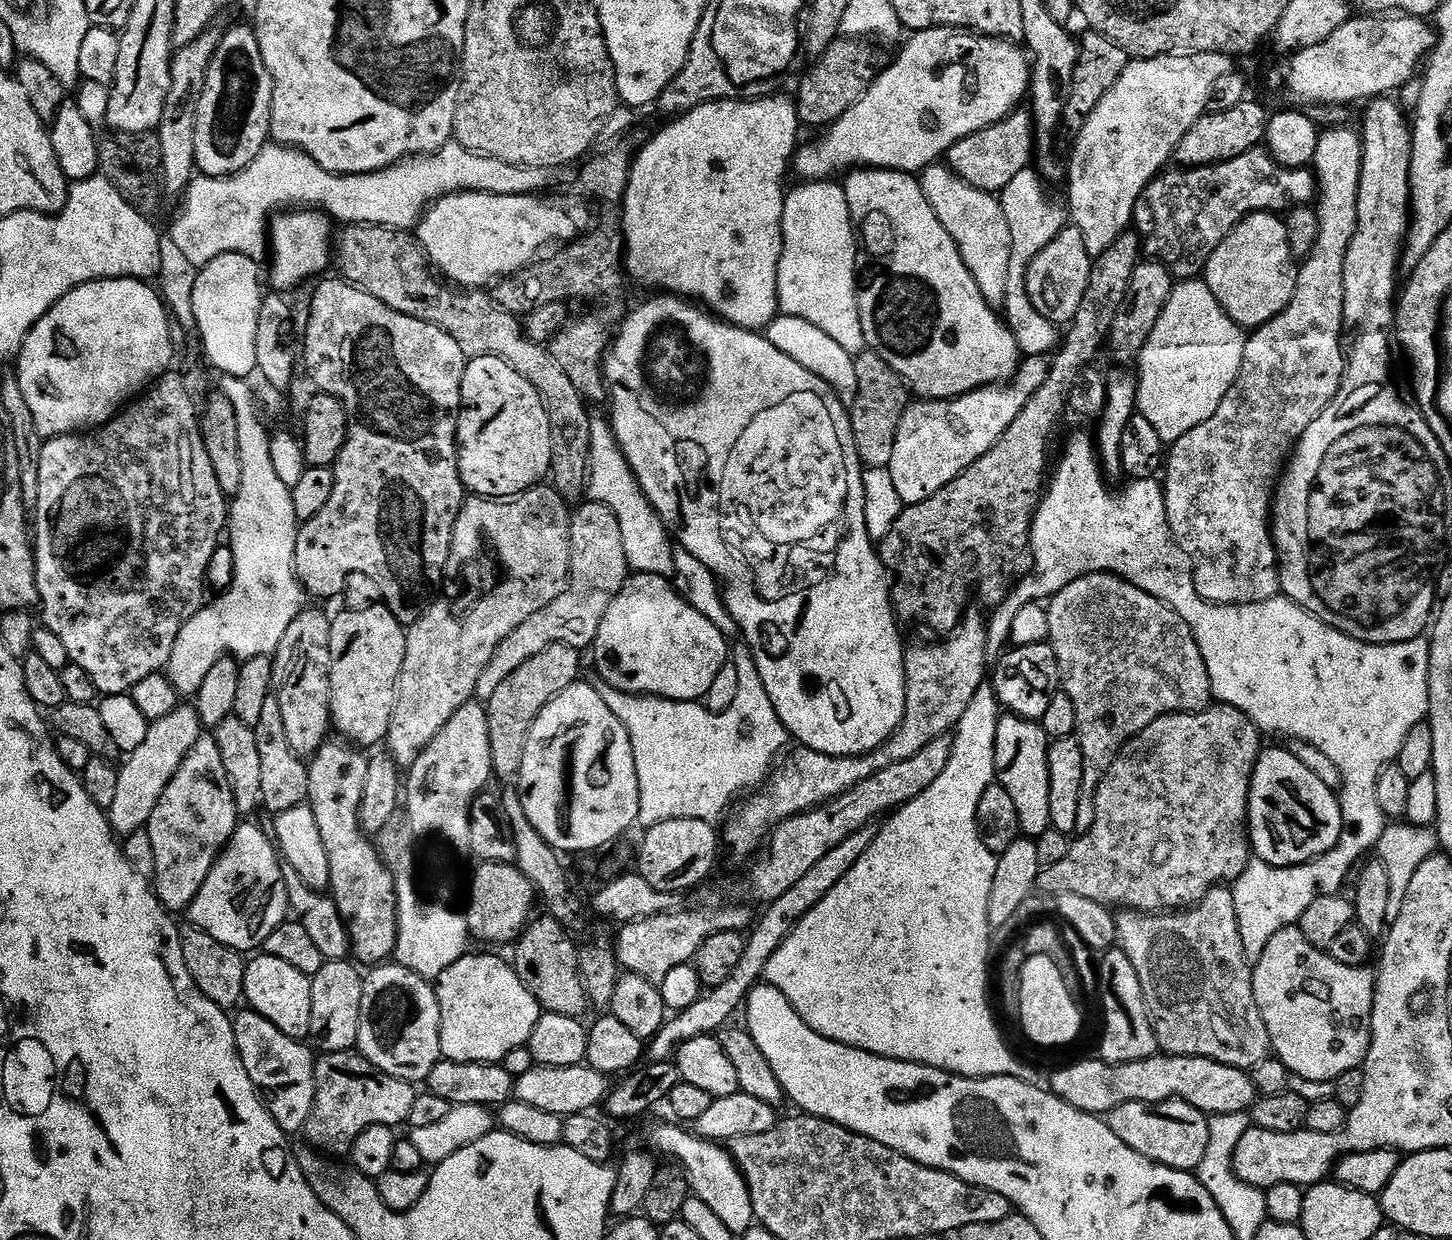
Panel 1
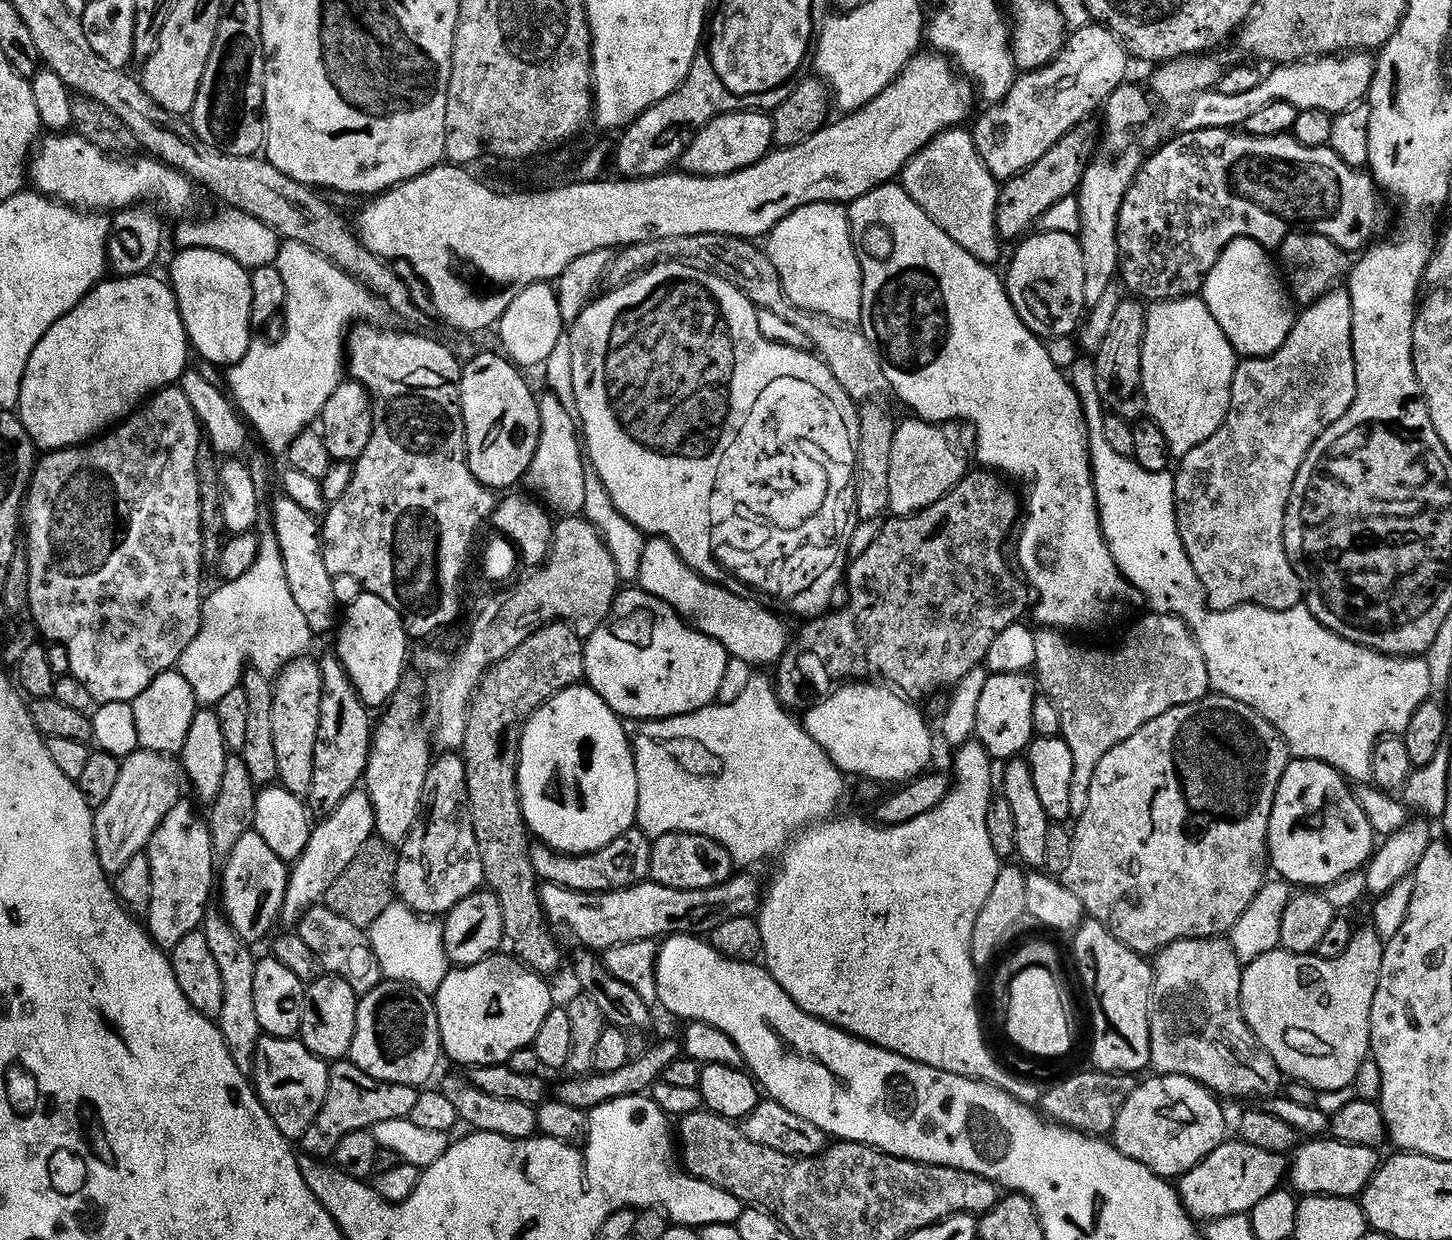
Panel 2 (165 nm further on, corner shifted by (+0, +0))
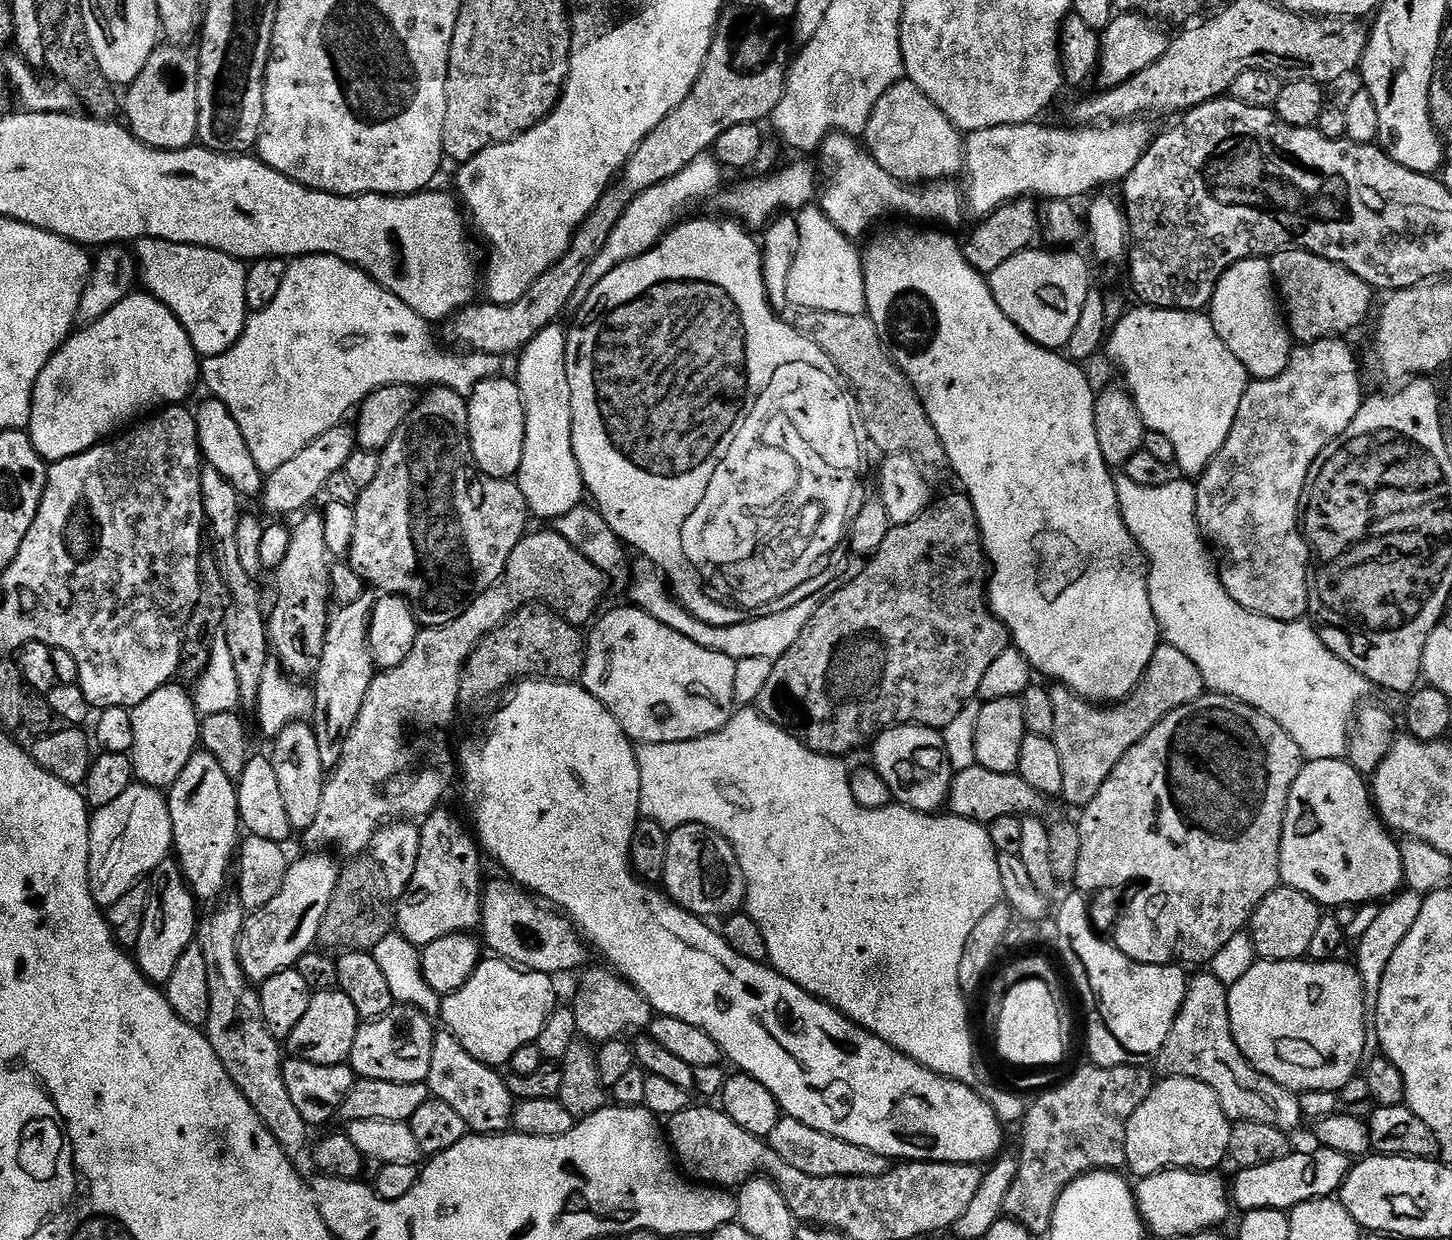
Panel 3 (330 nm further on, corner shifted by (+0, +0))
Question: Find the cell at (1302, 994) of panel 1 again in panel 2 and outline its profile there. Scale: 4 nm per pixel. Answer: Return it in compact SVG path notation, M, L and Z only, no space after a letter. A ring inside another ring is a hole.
M1357 927L1355 929L1355 939L1353 939L1352 947L1346 950L1346 954L1342 954L1342 958L1324 960L1315 954L1295 956L1292 952L1277 950L1270 954L1262 954L1262 958L1258 958L1254 963L1244 968L1240 1005L1250 1030L1258 1038L1260 1045L1272 1055L1274 1062L1289 1081L1301 1080L1302 1083L1309 1084L1310 1087L1316 1089L1317 1093L1353 1087L1358 1074L1358 1066L1362 1066L1362 1062L1369 1059L1372 1051L1372 1007L1374 1006L1374 994L1378 990L1378 978L1382 974L1382 958L1384 957L1384 945L1386 942L1381 936L1377 935L1373 935L1371 937L1372 940L1364 940L1369 932L1369 929L1365 928Z

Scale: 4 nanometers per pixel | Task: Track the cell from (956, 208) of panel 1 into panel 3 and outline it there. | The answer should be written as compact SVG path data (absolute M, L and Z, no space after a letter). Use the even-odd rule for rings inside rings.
M905 78L895 84L882 98L878 98L878 106L866 126L862 137L866 150L895 180L905 182L948 182L952 176L964 172L965 137L960 129L955 128L926 98L922 90L911 80Z

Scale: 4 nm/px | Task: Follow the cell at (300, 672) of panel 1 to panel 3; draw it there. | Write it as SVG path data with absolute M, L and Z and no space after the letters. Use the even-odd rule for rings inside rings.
M308 722L288 724L275 736L271 744L272 769L274 778L278 778L282 803L286 805L289 829L296 831L297 828L297 833L303 834L310 826L314 826L314 817L322 807L322 790L326 779L326 769L322 766L322 758L318 755L316 729Z

